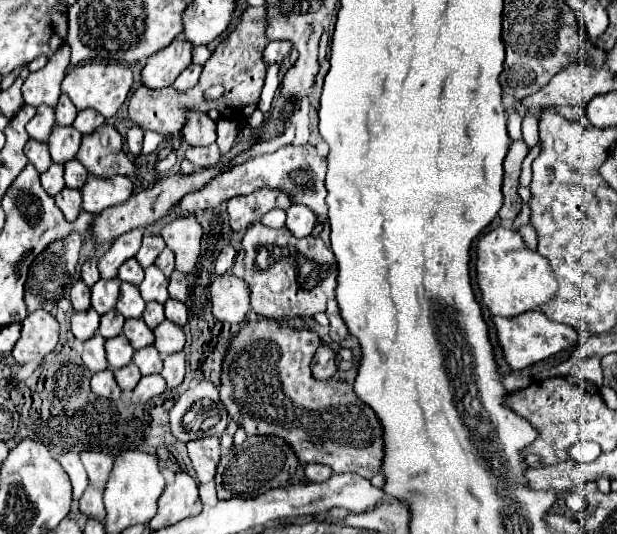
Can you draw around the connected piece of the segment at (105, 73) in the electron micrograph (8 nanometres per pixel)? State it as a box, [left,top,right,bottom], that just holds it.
[61,63,133,119]

